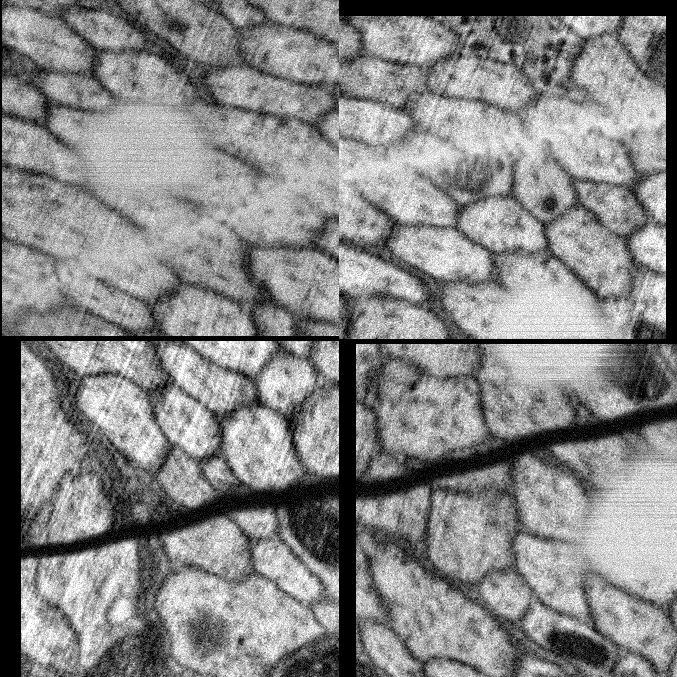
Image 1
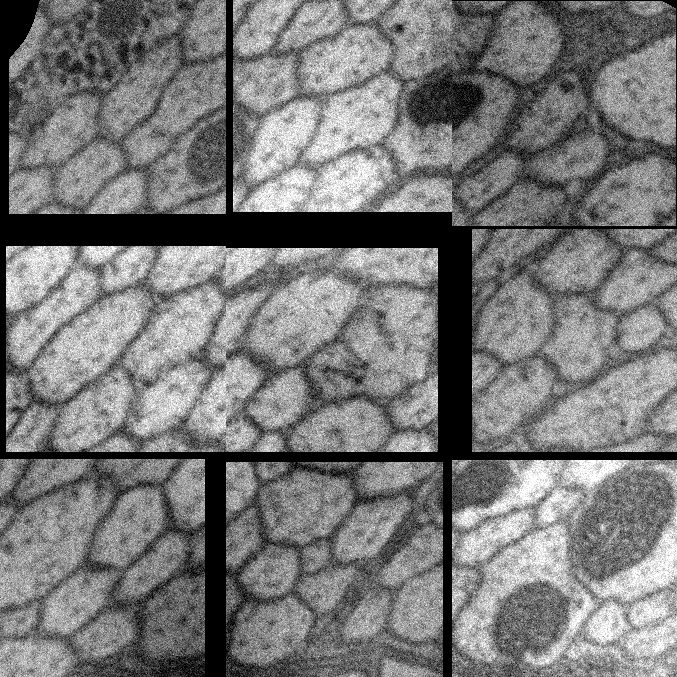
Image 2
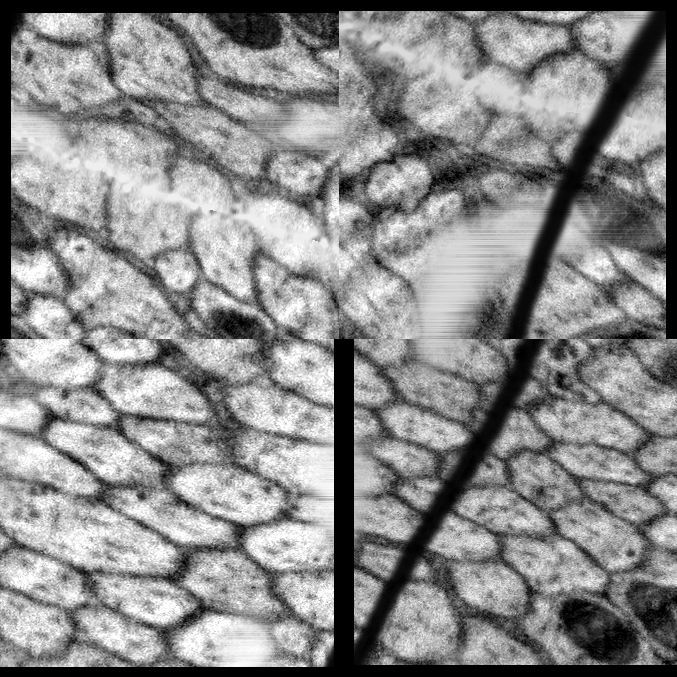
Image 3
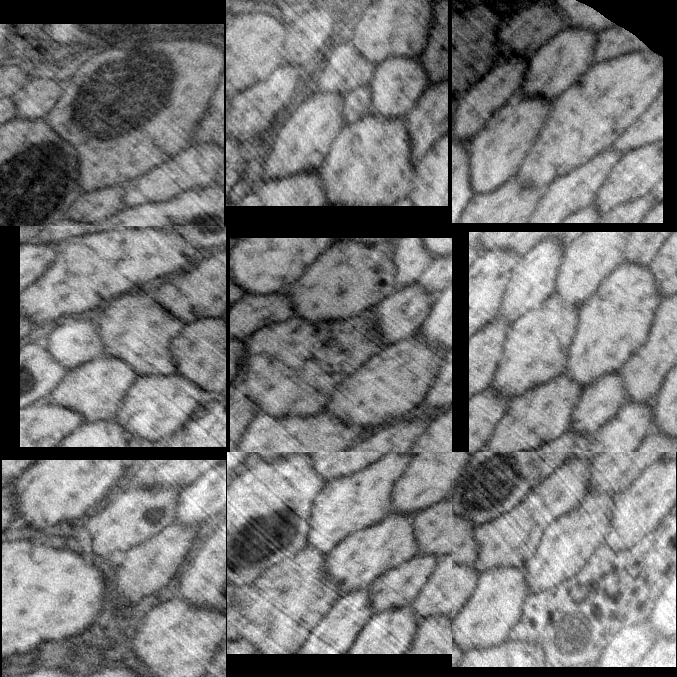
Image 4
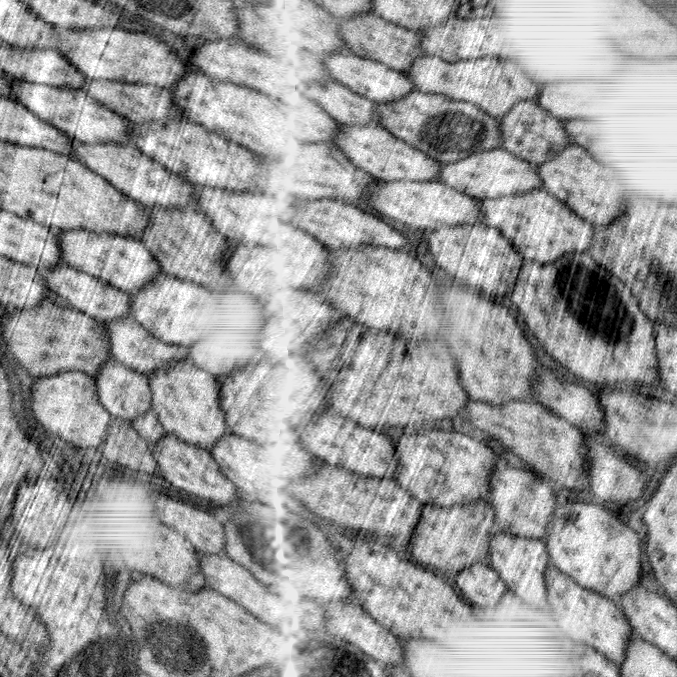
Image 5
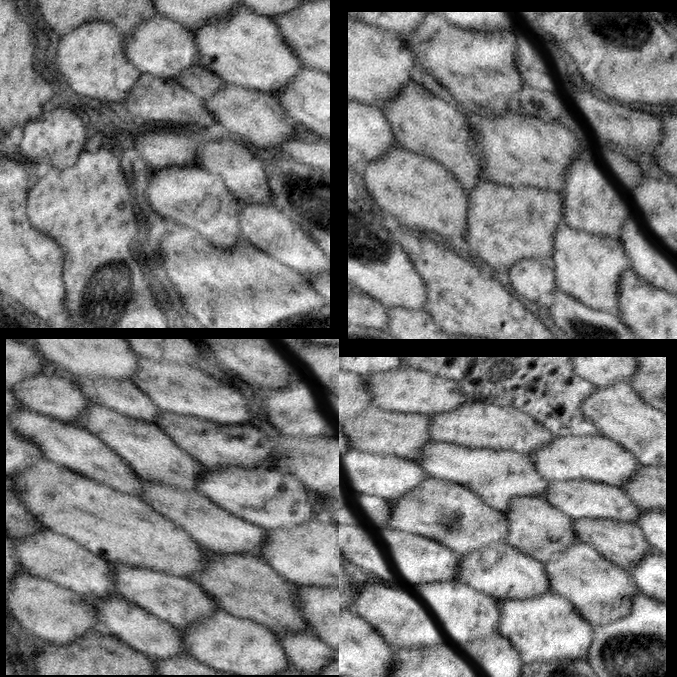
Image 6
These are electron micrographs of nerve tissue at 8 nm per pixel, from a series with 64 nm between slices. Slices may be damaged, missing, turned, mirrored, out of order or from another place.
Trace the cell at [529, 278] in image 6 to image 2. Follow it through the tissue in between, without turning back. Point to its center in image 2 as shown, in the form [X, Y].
[636, 331]

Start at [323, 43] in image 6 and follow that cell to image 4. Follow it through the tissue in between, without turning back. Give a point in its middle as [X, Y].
[348, 279]

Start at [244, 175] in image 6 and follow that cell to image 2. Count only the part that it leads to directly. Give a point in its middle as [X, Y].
[428, 547]

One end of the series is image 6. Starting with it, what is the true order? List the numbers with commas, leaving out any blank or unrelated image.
6, 3, 1, 5, 2, 4

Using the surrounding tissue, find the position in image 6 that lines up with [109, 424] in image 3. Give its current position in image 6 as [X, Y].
[134, 410]

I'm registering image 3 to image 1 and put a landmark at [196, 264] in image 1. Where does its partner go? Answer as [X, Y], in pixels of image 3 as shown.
[202, 587]

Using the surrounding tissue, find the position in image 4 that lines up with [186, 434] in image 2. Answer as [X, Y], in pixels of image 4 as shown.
[501, 266]

